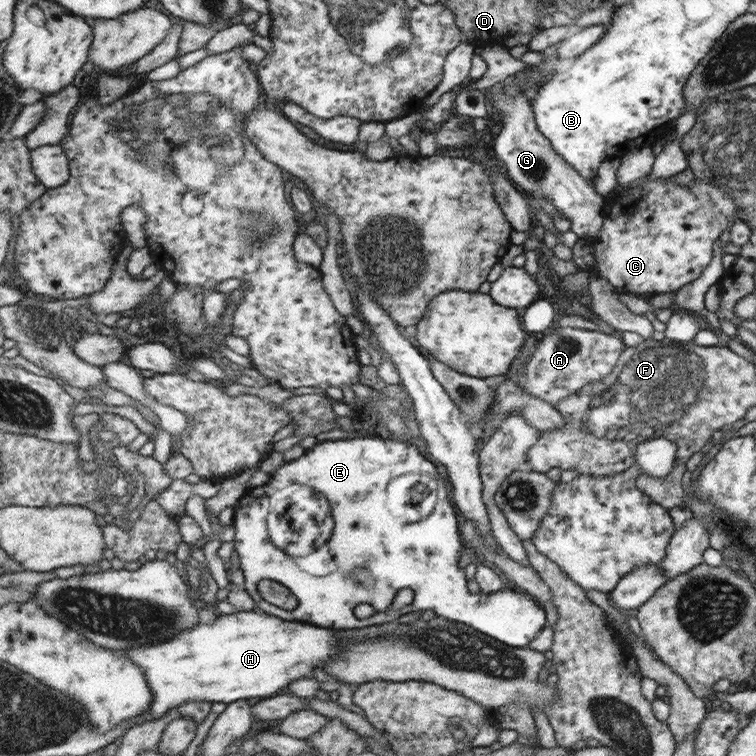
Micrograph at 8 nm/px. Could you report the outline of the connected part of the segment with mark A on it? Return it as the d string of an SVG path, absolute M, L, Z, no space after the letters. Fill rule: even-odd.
M551 326L549 334L545 334L535 346L521 370L521 383L524 392L544 400L554 406L570 394L579 392L591 382L598 382L608 376L617 356L621 354L623 344L619 337L602 333L600 330L583 330L582 328L563 328Z

